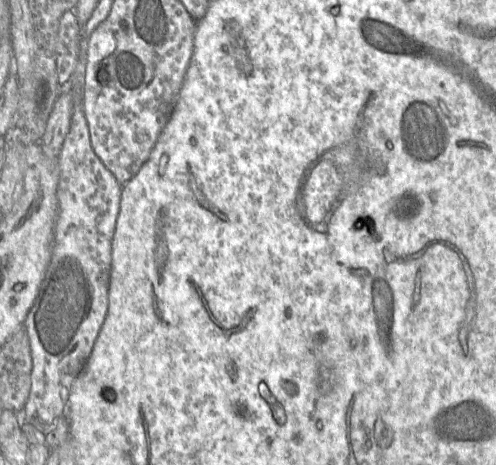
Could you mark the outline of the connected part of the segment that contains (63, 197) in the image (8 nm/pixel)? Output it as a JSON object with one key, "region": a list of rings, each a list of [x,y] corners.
{"region":[[[80,50],[80,59],[78,61],[76,70],[70,80],[70,85],[74,86],[74,89],[72,89],[71,92],[72,95],[74,95],[74,108],[71,117],[70,128],[56,159],[58,169],[59,169],[59,181],[57,186],[58,215],[54,226],[51,257],[47,269],[45,271],[45,275],[41,283],[39,292],[22,325],[22,327],[26,330],[29,338],[31,357],[32,357],[32,371],[31,371],[31,387],[29,391],[29,396],[27,398],[23,410],[21,411],[22,412],[21,419],[24,420],[25,422],[32,424],[34,427],[36,427],[39,431],[43,432],[44,434],[48,433],[50,429],[53,427],[53,425],[55,424],[55,422],[64,416],[66,412],[66,404],[69,398],[69,394],[73,382],[75,381],[78,374],[80,373],[83,365],[87,362],[88,358],[92,355],[93,349],[95,347],[97,339],[99,338],[101,329],[103,327],[103,324],[107,316],[107,312],[109,308],[110,281],[111,281],[111,250],[112,250],[115,229],[119,217],[121,199],[123,193],[123,186],[118,182],[116,177],[105,167],[105,165],[102,163],[102,161],[98,158],[98,156],[93,150],[91,140],[90,140],[87,120],[84,112],[84,107],[83,107],[84,80],[85,80],[85,63],[84,63],[84,59],[81,58],[81,50]]]}

